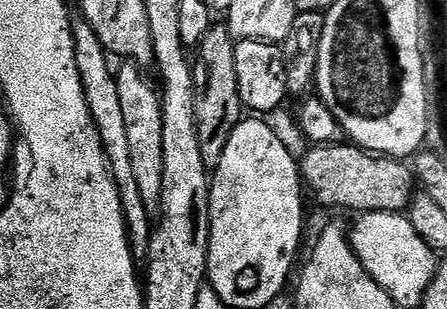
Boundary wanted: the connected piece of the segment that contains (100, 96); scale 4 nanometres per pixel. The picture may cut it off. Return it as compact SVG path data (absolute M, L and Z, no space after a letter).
M78 17L72 23L74 29L74 52L76 53L76 69L80 73L80 81L84 89L84 97L88 105L88 113L92 113L92 121L100 133L102 148L110 168L110 177L120 193L120 205L126 218L126 234L130 236L130 249L135 260L145 260L150 251L151 208L144 205L144 197L140 197L140 189L136 186L136 176L132 174L132 156L128 150L128 132L124 122L124 112L120 110L120 93L116 93L116 75L110 71L108 52L105 45L96 37L92 25Z

